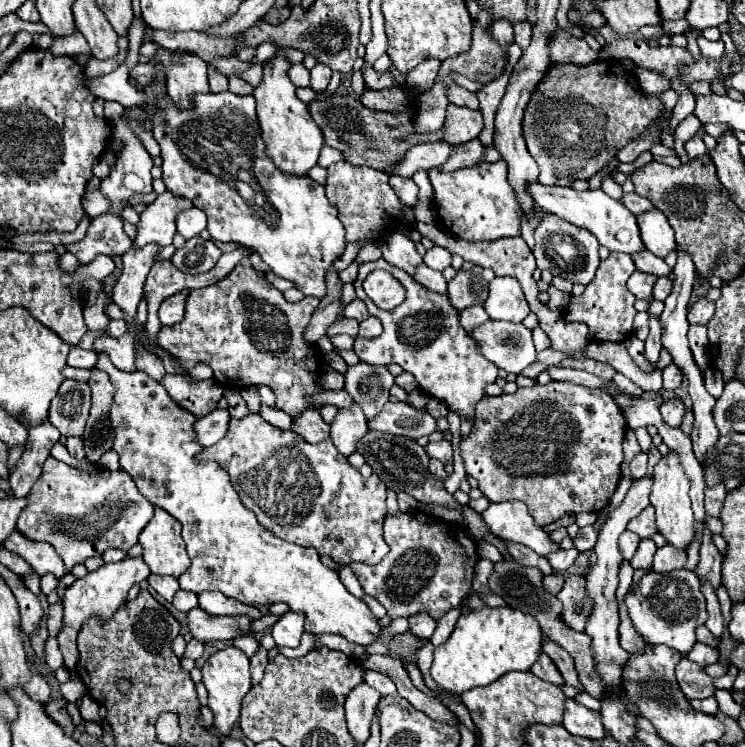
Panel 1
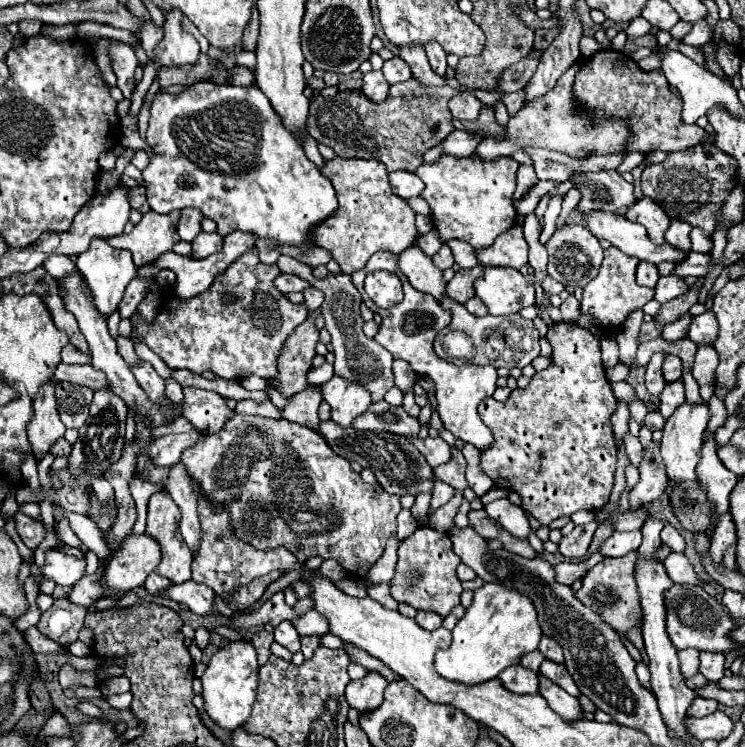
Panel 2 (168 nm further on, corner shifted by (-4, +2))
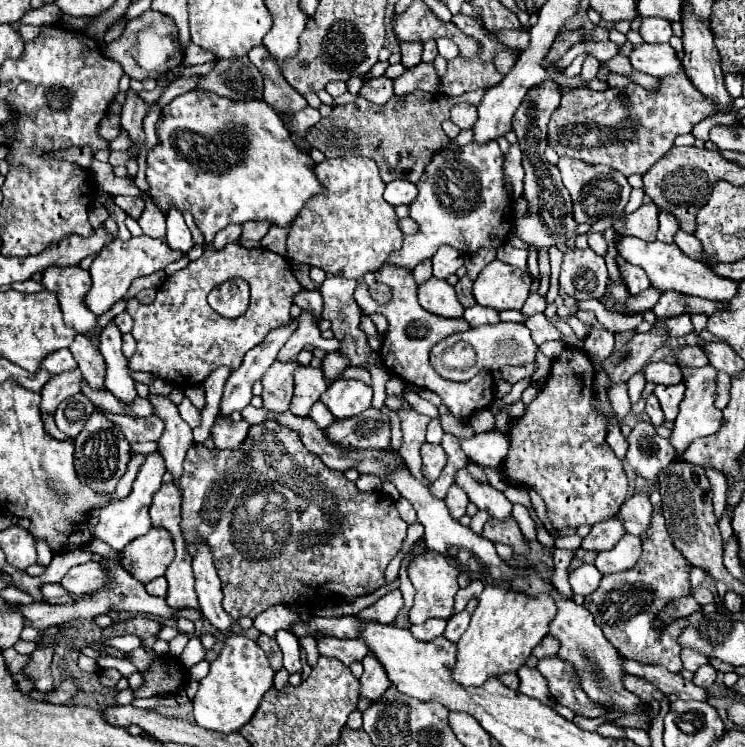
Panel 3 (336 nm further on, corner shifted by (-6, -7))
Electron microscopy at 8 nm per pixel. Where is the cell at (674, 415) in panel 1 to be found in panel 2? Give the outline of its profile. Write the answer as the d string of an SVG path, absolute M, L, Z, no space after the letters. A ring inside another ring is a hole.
M669 383L659 399L659 413L669 419L673 415L673 411L685 403L685 391L683 391L683 383Z

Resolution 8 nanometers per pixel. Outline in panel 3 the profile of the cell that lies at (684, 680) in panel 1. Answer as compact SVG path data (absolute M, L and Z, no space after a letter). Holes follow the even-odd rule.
M681 650L681 660L683 660L683 668L689 670L689 672L695 672L699 666L707 664L709 658L703 656L701 652L695 652L695 650Z

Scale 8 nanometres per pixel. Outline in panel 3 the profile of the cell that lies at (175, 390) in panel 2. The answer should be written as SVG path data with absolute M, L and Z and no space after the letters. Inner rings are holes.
M183 398L183 402L181 402L177 408L179 408L181 418L183 418L191 428L195 428L195 426L201 424L201 412L191 404L191 400Z

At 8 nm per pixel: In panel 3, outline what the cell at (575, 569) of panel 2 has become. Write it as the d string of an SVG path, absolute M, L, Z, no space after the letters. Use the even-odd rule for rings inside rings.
M583 564L583 566L579 566L577 570L571 572L569 580L571 580L571 588L573 588L575 594L587 596L599 586L601 572L593 564Z

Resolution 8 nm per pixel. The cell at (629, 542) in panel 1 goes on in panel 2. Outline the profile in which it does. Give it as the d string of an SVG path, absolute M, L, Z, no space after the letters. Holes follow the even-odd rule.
M615 531L601 547L599 551L607 557L623 557L631 551L637 551L641 545L641 531L629 531L629 533L619 533Z

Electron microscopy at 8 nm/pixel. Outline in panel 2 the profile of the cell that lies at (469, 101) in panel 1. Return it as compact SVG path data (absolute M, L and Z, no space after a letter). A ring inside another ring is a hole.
M409 47L409 49L399 49L399 57L409 65L413 77L423 83L423 85L431 85L431 87L445 87L447 81L441 75L435 75L427 63L427 55L425 49L421 47Z

